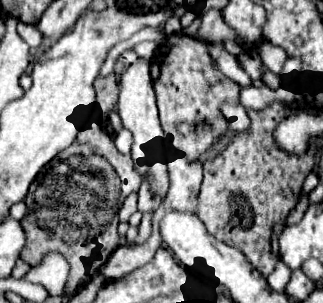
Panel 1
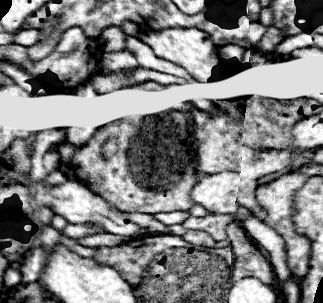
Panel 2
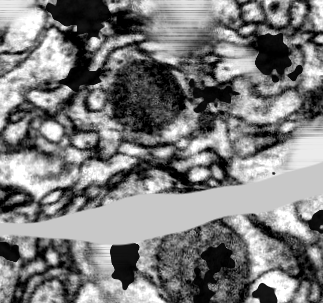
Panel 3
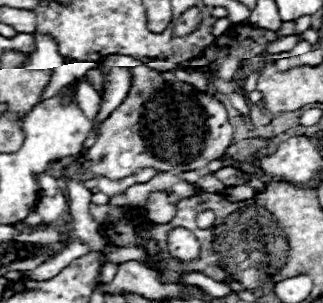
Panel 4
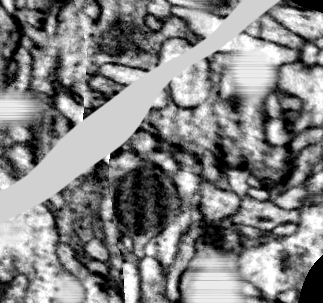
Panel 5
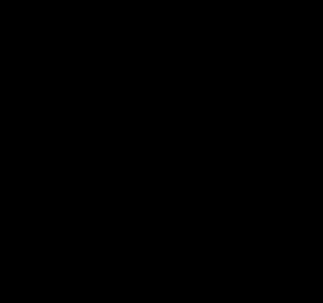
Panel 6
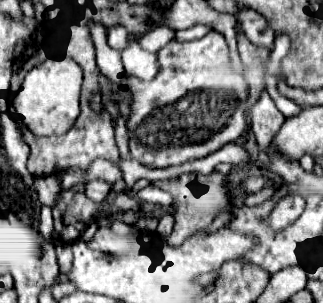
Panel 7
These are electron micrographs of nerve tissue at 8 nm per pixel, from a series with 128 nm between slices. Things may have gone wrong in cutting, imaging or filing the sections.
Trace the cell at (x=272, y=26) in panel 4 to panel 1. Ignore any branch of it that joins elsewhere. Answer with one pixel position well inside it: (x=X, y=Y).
(x=313, y=269)

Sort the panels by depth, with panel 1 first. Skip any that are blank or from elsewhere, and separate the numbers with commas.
1, 2, 3, 4, 5, 7

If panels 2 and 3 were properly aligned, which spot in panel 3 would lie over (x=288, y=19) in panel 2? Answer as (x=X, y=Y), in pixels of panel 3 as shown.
(x=265, y=12)

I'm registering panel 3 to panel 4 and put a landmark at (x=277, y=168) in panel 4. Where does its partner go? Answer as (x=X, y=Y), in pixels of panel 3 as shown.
(x=236, y=167)

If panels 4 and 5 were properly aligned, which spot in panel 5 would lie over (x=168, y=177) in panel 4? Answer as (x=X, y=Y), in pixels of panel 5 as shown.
(x=169, y=155)

